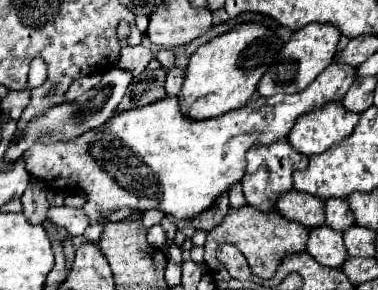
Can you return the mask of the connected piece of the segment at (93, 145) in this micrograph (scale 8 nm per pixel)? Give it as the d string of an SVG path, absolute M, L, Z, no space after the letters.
M332 63L326 67L318 79L314 79L304 91L294 95L272 95L272 97L258 97L256 101L250 101L248 105L206 121L190 121L186 117L180 117L178 99L166 97L156 103L136 107L132 111L124 111L108 119L108 123L100 125L96 131L88 131L80 135L74 143L50 143L30 147L24 151L24 163L26 171L34 175L36 179L44 181L46 185L54 189L72 189L78 187L86 193L88 203L84 209L88 211L88 217L92 223L100 223L106 219L106 215L118 207L134 207L138 211L146 209L158 209L166 215L174 215L176 219L192 219L214 205L214 201L228 193L232 185L240 183L246 175L246 151L250 147L258 145L270 145L280 139L286 139L290 129L294 127L296 119L320 109L326 103L342 101L348 87L356 79L356 69L352 67L340 67L340 63Z

